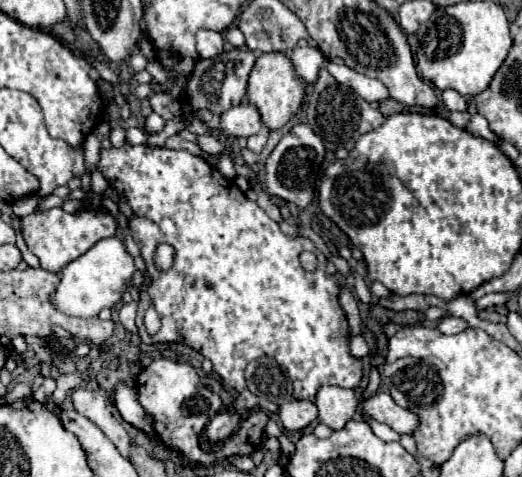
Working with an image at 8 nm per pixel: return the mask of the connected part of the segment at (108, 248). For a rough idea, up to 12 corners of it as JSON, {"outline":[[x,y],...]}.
{"outline":[[118,237],[68,263],[52,303],[98,315],[132,289],[134,257]]}

